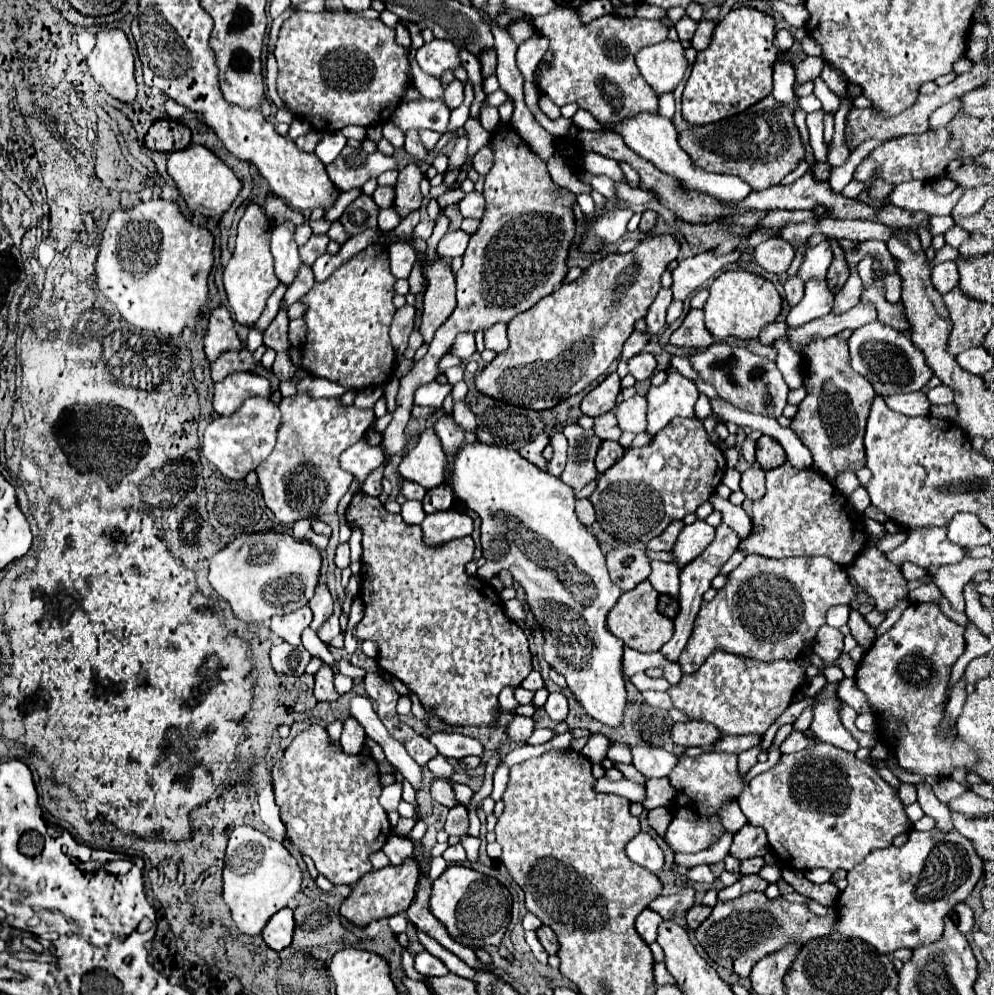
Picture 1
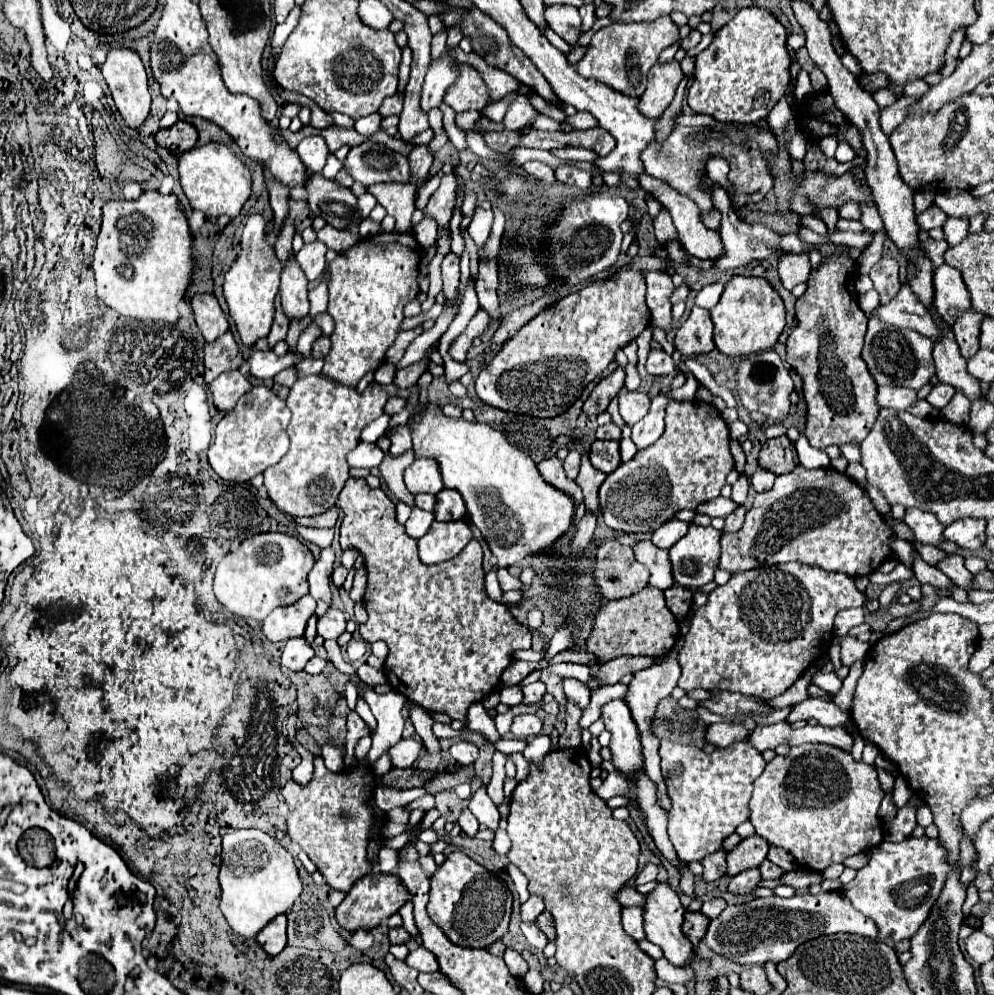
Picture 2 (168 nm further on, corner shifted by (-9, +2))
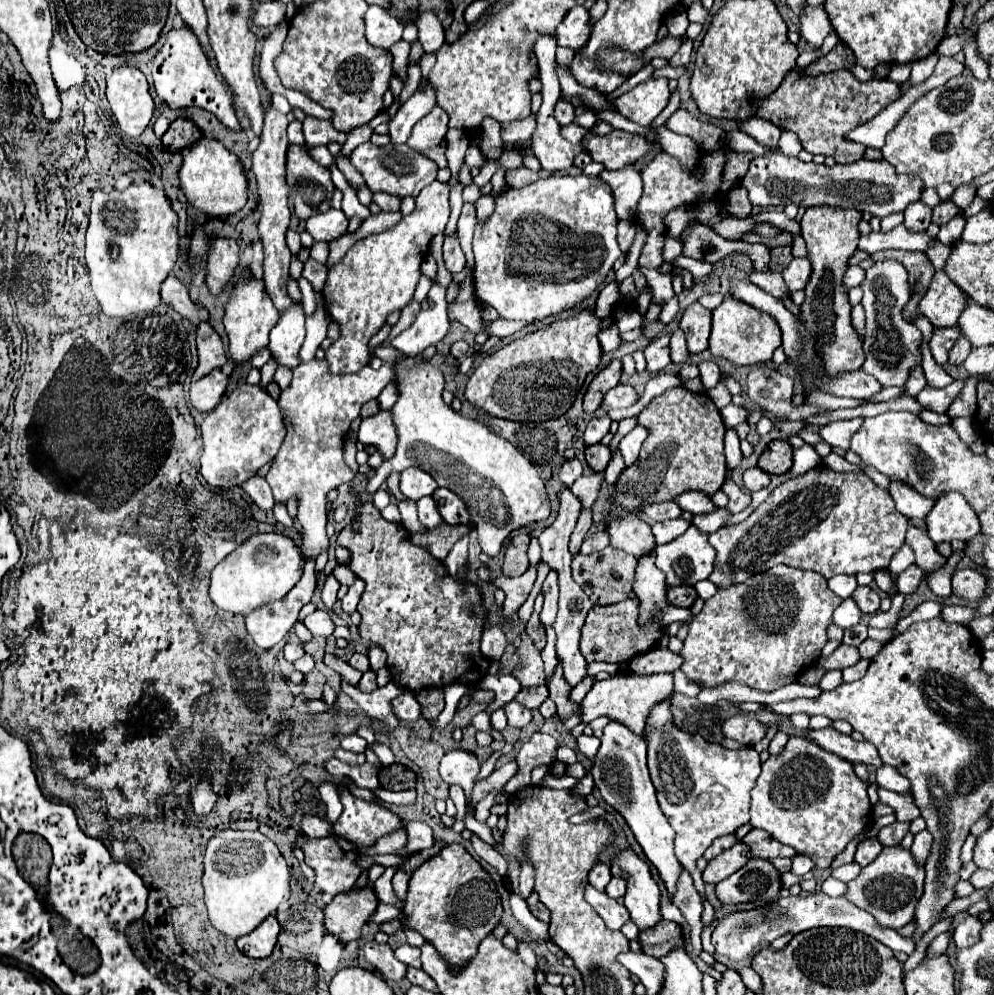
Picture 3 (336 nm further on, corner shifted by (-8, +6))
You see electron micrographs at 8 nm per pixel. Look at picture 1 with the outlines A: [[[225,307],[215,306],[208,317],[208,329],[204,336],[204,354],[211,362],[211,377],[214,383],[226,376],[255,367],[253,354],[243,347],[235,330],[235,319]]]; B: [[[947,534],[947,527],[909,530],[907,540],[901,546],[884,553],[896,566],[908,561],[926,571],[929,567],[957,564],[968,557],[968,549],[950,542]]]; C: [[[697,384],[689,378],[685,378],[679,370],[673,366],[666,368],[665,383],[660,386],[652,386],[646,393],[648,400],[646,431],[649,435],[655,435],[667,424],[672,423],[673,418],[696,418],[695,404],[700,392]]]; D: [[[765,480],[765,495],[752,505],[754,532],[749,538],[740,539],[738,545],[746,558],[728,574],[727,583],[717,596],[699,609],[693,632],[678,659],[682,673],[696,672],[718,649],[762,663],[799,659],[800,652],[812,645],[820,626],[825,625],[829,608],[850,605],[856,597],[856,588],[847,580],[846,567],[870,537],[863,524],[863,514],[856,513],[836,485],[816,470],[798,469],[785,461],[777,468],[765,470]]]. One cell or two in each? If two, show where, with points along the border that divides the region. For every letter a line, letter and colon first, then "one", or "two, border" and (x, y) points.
A: two, border (244, 348), (230, 349), (222, 352), (212, 363)
B: one
C: one
D: two, border (746, 555), (756, 553), (767, 555), (770, 558), (824, 555), (834, 563), (845, 567)

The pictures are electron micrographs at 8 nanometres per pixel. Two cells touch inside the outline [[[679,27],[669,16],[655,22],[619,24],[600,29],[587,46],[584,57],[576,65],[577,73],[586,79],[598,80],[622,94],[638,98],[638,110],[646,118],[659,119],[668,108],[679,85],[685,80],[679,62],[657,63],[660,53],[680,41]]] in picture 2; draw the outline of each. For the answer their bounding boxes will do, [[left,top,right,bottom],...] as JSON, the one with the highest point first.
[[576,16,680,97],[638,61,684,119]]

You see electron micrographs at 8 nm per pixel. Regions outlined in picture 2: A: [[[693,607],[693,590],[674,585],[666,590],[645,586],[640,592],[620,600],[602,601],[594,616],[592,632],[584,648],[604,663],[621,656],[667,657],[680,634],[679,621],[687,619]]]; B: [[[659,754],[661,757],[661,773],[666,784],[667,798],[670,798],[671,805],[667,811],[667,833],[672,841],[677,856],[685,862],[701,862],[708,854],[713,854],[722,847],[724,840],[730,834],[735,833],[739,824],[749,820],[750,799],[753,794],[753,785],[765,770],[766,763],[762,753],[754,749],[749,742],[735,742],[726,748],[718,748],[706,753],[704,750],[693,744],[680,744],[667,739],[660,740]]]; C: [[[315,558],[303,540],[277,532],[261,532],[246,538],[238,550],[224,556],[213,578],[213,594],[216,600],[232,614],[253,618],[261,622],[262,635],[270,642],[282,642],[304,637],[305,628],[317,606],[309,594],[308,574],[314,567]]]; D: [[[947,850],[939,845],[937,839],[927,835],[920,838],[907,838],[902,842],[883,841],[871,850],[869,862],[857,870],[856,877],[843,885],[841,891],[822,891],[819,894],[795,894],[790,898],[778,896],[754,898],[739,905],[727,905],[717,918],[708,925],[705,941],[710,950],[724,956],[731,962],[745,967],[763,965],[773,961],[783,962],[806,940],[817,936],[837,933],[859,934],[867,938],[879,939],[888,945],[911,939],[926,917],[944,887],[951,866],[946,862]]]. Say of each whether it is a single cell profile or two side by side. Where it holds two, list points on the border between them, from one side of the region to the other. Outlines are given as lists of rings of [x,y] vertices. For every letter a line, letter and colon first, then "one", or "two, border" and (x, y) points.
A: two, border (663, 591), (665, 605), (679, 620)
B: one
C: two, border (308, 593), (292, 603), (276, 607), (261, 623)
D: two, border (842, 890), (843, 895), (850, 903), (873, 921), (877, 927), (879, 938)

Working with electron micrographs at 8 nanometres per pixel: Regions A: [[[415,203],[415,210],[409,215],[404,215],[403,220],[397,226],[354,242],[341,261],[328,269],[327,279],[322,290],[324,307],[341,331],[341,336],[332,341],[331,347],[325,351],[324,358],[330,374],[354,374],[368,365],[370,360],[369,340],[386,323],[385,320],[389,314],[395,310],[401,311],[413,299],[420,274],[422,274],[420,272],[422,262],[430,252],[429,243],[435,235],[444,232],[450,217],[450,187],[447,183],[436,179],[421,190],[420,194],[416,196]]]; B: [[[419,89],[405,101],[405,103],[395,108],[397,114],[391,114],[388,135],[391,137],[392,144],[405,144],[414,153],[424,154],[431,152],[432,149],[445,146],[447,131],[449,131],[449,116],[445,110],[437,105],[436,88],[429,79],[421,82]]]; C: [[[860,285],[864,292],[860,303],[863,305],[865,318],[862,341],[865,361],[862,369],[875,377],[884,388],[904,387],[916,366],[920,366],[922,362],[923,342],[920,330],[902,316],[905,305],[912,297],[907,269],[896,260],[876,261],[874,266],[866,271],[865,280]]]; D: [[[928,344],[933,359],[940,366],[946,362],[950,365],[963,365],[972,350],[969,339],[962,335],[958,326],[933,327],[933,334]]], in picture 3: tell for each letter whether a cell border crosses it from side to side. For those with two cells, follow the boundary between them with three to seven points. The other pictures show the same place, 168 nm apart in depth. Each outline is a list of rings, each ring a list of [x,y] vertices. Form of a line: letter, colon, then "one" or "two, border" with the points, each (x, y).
A: one
B: two, border (436, 105), (412, 128), (405, 144)
C: one
D: two, border (962, 335), (948, 351), (948, 361)

